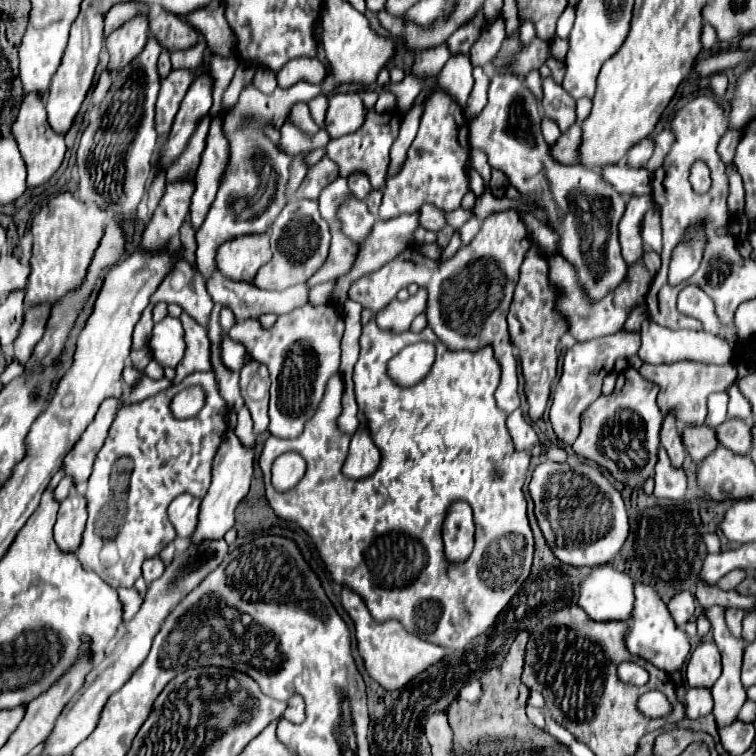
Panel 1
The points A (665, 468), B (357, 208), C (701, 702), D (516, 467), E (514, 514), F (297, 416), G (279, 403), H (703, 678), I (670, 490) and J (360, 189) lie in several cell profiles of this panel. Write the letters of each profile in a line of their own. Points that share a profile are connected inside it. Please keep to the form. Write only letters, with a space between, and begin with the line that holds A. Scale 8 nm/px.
A I
B
C
D E
F G
H
J

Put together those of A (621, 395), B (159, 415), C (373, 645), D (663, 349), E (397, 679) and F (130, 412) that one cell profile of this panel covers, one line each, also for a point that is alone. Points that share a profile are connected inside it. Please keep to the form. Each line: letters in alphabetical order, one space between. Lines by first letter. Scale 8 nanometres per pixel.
A
B F
C E
D

